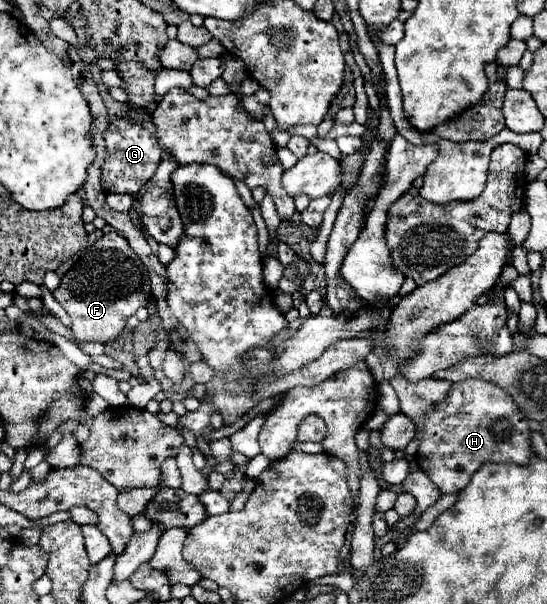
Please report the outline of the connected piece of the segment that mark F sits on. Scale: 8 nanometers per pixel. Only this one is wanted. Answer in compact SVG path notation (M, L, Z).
M108 232L96 240L62 276L60 286L52 292L68 312L72 326L70 330L82 342L110 342L124 330L126 318L132 316L140 306L146 306L150 292L148 270L142 260L134 254L128 240L118 232Z

